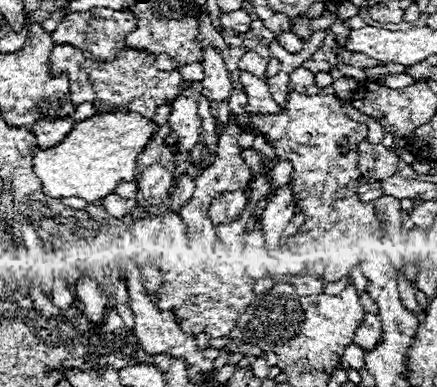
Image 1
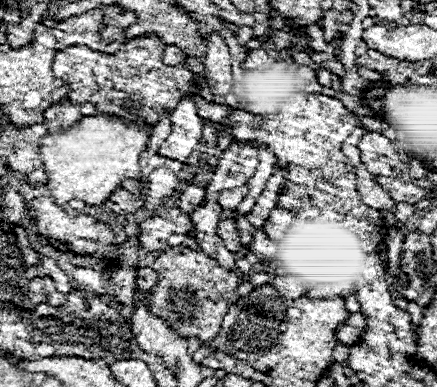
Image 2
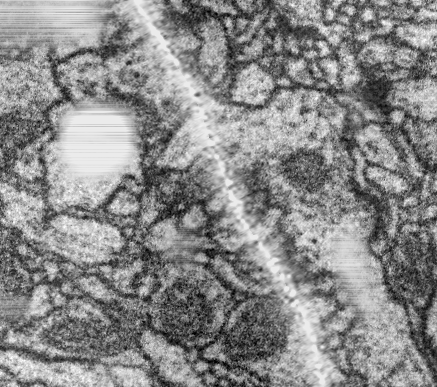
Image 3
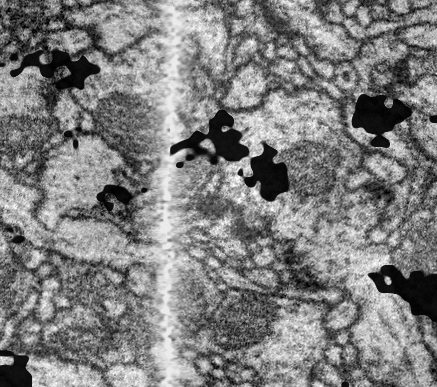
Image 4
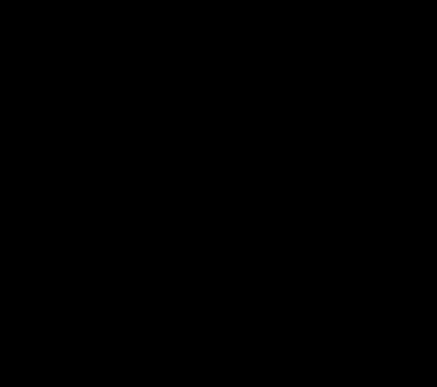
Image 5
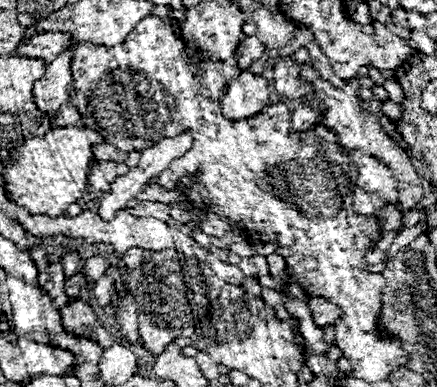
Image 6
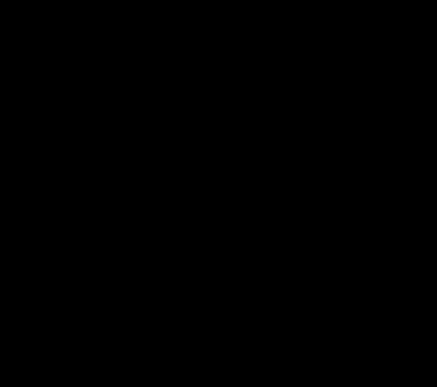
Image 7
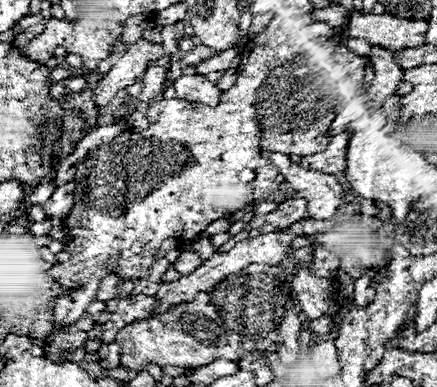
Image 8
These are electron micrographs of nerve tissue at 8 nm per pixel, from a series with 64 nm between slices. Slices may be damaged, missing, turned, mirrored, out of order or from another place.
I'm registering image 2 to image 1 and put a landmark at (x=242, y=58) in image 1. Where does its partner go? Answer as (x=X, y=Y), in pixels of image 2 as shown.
(x=252, y=57)

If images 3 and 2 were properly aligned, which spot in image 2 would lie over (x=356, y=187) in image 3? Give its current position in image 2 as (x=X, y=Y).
(x=359, y=194)

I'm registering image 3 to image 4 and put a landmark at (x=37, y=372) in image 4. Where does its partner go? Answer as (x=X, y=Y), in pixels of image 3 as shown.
(x=38, y=365)

